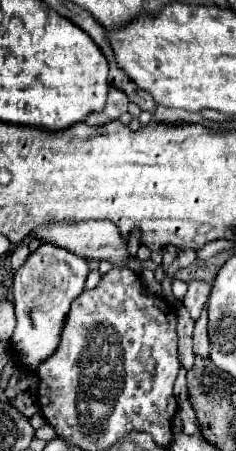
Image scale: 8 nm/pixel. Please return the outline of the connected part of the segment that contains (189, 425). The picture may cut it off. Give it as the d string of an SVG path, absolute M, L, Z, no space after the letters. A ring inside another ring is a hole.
M189 400L178 403L177 414L182 420L182 432L184 434L191 435L199 431L199 424Z

